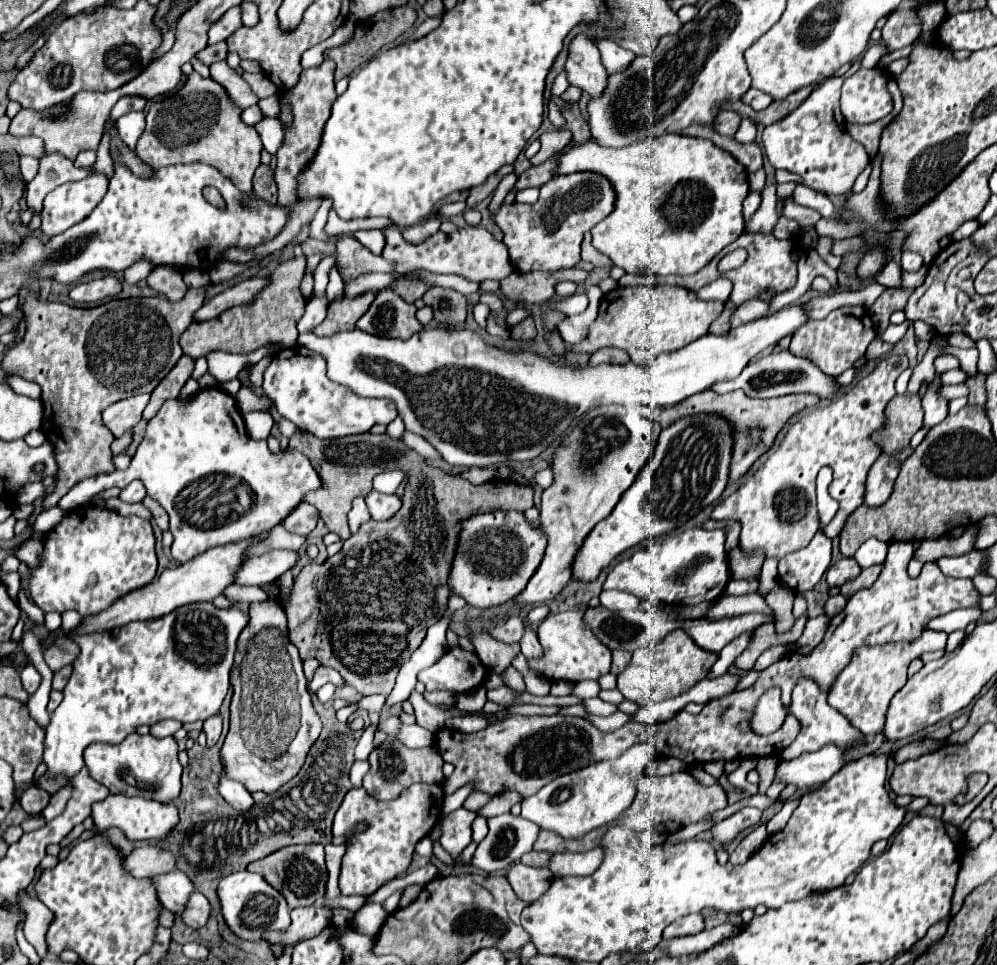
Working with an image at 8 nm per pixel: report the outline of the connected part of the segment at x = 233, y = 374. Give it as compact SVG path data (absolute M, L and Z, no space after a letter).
M274 343L274 345L266 345L250 355L232 355L232 353L208 353L208 371L214 375L218 386L228 381L228 379L236 379L238 373L248 365L248 363L258 363L262 357L266 355L274 355L276 351L280 351L282 345Z

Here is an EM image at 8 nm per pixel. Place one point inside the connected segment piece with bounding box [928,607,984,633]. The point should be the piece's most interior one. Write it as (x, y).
(957, 620)

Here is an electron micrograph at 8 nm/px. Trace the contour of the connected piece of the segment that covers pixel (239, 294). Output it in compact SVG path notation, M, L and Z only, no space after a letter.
M254 277L254 279L248 279L248 281L242 281L230 289L226 289L224 293L216 295L214 299L210 299L208 303L204 303L194 319L196 321L208 321L208 319L214 319L218 317L220 313L224 313L226 309L234 307L234 305L246 305L246 303L252 303L256 299L256 295L270 285L270 277Z

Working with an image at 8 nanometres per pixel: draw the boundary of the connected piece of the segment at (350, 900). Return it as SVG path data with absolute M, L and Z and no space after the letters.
M338 897L336 901L334 901L334 907L346 907L346 909L350 909L350 911L358 911L362 905L364 905L364 901L366 901L366 897Z

